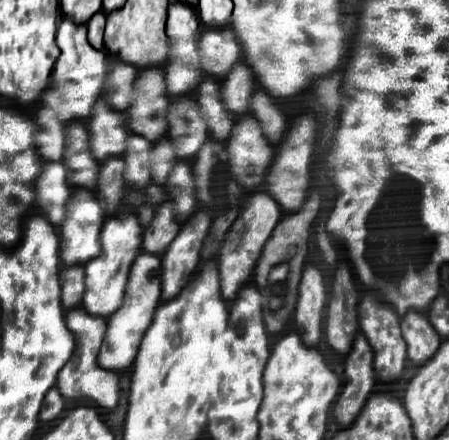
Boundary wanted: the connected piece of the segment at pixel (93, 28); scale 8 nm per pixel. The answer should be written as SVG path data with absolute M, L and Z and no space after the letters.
M95 13L91 17L91 21L87 23L87 31L89 31L89 43L95 49L103 49L103 29L105 29L105 13Z

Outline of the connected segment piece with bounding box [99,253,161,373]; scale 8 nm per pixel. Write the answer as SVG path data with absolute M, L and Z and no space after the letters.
M141 253L129 271L129 283L125 289L123 305L107 321L107 333L103 339L101 353L99 353L99 365L101 367L107 367L109 371L121 373L133 365L135 351L139 349L139 343L141 343L147 327L151 325L155 307L159 305L159 297L161 297L161 263L159 263L159 257Z

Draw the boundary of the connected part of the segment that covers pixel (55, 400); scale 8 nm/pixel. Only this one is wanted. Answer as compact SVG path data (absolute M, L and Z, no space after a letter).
M51 387L51 391L45 395L45 401L43 401L39 419L41 419L43 423L49 423L49 421L57 419L61 411L63 411L63 397L61 397L61 393L57 391L57 387Z

